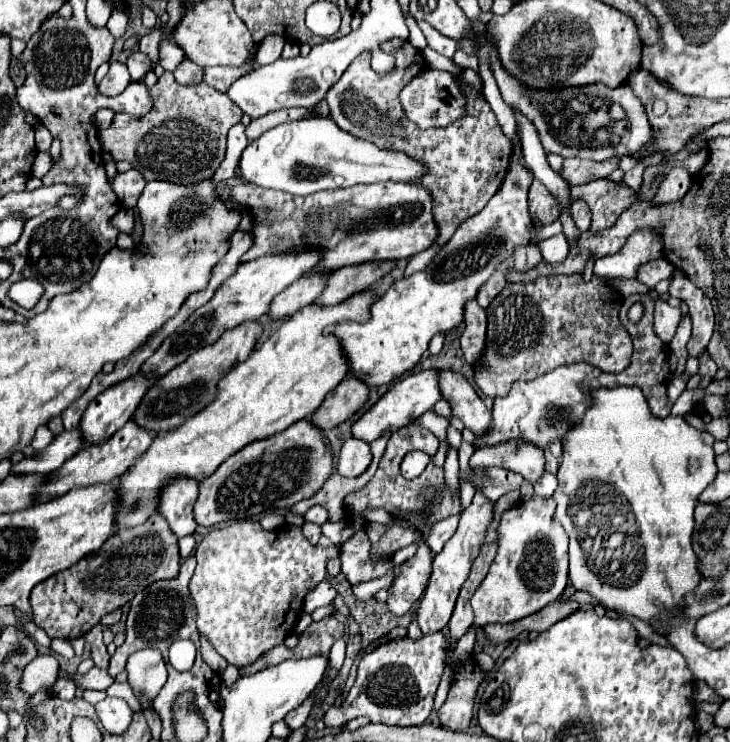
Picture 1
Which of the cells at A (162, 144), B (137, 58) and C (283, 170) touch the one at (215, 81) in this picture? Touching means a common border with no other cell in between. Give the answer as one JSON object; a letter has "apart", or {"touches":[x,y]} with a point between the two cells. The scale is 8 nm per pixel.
{"A":{"touches":[214,88]},"B":"apart","C":"apart"}

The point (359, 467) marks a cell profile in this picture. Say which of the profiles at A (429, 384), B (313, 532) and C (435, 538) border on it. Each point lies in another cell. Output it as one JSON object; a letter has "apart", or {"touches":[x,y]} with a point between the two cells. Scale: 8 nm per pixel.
{"A":{"touches":[361,440]},"B":"apart","C":"apart"}

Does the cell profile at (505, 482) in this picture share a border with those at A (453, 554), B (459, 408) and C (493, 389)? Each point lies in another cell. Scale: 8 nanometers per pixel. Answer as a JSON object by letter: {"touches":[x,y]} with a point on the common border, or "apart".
{"A":{"touches":[485,495]},"B":"apart","C":"apart"}

